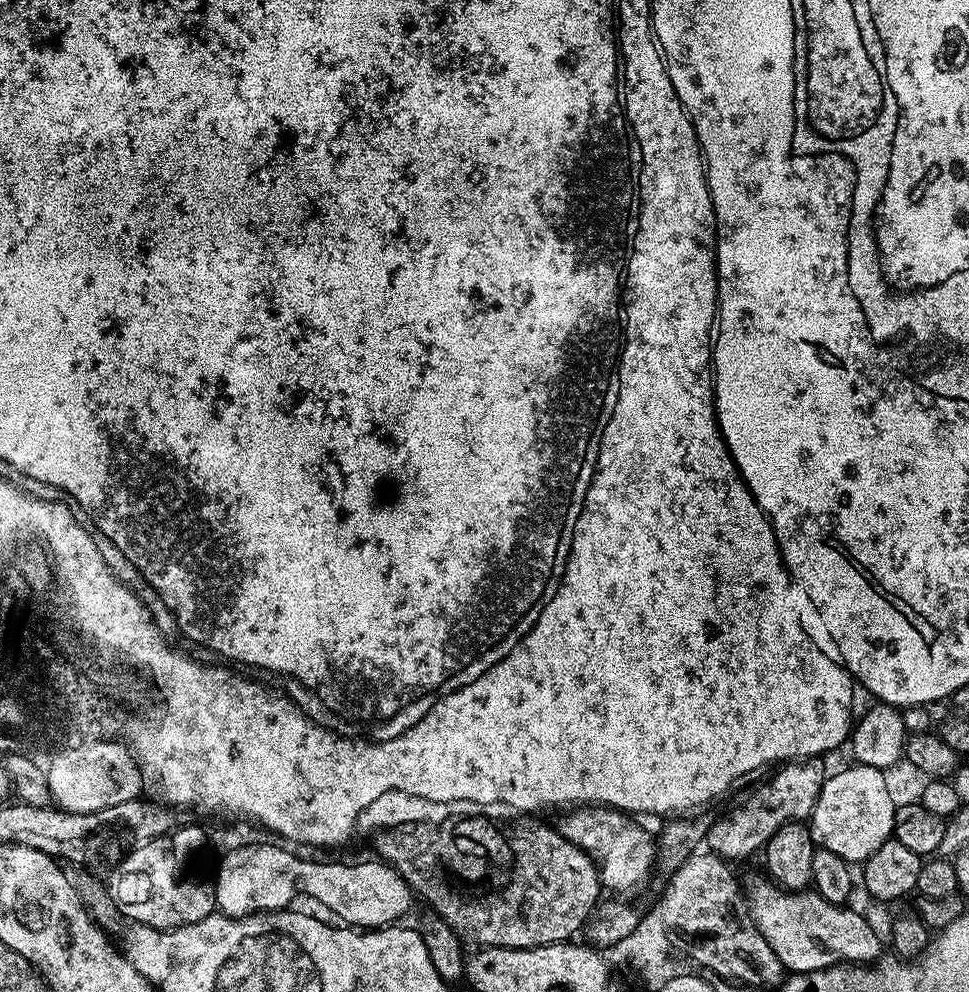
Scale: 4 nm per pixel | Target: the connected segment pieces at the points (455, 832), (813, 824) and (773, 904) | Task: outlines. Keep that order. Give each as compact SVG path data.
M387 792L370 802L358 821L359 831L368 835L370 843L376 847L375 854L381 861L396 869L398 875L412 889L417 897L425 900L427 907L442 917L456 932L456 935L465 941L473 940L476 946L485 948L537 948L543 944L558 944L568 942L580 927L582 929L589 923L598 901L601 899L602 885L600 883L600 870L596 862L588 857L578 846L574 846L555 827L539 824L536 818L516 818L513 824L504 824L496 828L496 824L488 816L475 816L472 813L473 805L463 800L451 802L433 802L424 800L420 796L411 796L405 792Z
M850 764L832 775L825 777L822 790L819 791L818 802L808 819L809 832L815 847L830 850L849 864L863 863L872 856L874 850L888 839L894 830L895 804L892 803L885 785L883 769L866 766L865 764Z
M771 879L756 880L747 885L746 899L752 910L752 917L770 950L778 954L778 962L792 974L797 972L821 972L823 968L837 966L868 966L880 959L880 936L868 925L868 920L860 912L855 912L852 906L841 906L834 902L826 902L814 890L801 890L789 892L772 883Z

